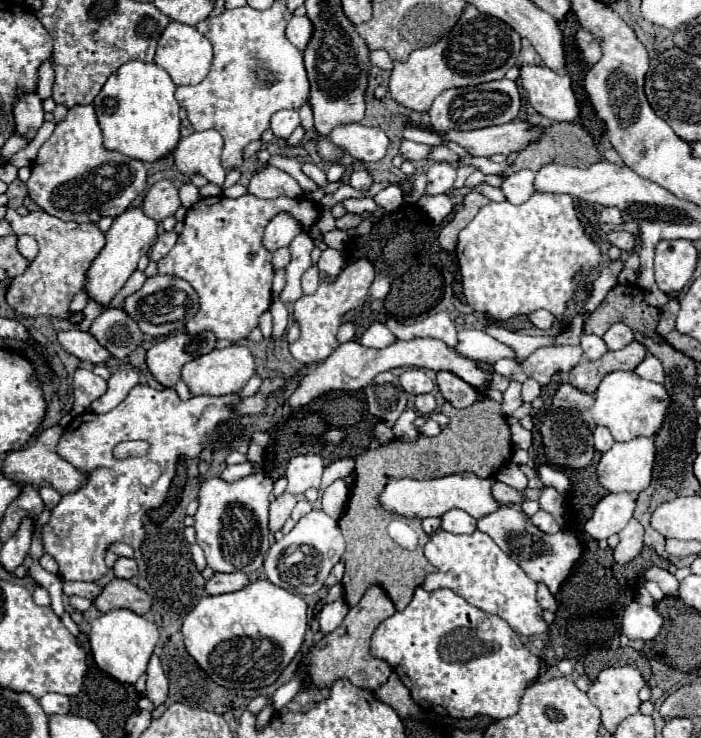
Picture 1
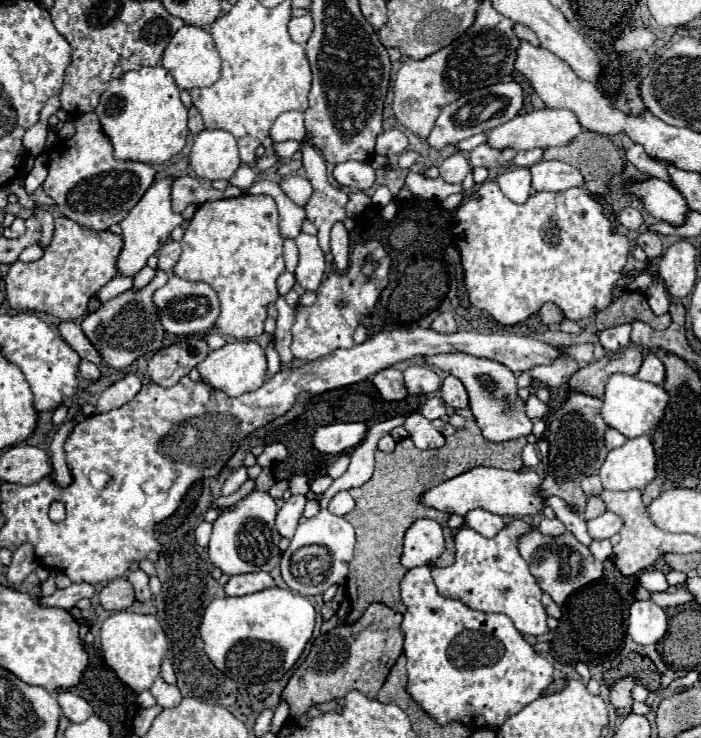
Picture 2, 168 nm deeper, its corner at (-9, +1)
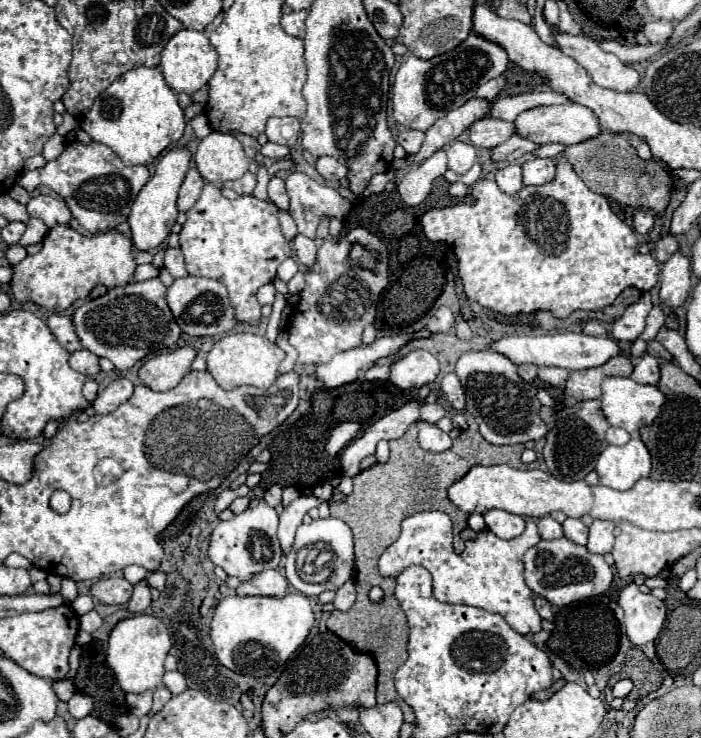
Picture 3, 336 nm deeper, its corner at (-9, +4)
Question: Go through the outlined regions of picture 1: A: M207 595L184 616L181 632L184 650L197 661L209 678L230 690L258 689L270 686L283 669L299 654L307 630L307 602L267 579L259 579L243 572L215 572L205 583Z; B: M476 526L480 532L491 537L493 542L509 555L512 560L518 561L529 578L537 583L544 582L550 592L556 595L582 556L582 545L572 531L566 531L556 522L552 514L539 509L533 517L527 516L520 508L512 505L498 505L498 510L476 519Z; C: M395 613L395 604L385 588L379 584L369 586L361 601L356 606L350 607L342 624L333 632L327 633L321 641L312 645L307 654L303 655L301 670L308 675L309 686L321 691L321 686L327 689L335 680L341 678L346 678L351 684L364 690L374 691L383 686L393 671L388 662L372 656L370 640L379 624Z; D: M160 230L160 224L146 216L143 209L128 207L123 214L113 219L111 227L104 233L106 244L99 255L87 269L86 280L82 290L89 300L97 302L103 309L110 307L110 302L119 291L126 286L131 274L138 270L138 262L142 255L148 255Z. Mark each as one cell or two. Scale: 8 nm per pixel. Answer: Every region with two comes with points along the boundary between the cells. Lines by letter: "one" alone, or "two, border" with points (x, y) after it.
A: two, border (251, 579), (234, 591), (207, 595)
B: two, border (530, 517), (529, 519), (534, 525), (547, 533), (554, 533), (562, 528)
C: one
D: one

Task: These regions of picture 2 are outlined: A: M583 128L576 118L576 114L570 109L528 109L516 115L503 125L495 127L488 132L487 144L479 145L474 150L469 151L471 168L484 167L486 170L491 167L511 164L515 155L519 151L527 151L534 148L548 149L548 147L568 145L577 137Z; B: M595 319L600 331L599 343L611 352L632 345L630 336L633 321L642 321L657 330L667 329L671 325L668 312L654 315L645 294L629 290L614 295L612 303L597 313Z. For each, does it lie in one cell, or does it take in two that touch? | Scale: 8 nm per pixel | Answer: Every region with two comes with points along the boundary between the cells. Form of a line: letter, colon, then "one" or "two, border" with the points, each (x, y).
A: two, border (487, 144), (495, 148), (510, 147), (516, 152)
B: two, border (630, 324), (622, 322), (604, 328), (600, 332)

